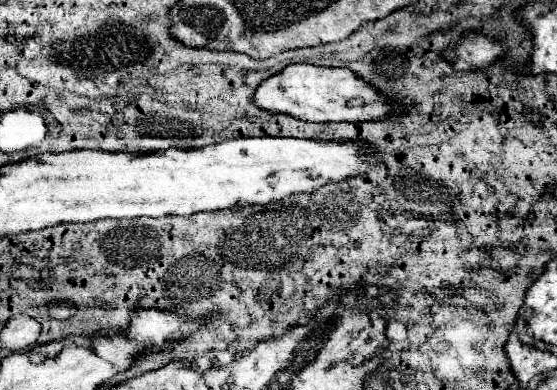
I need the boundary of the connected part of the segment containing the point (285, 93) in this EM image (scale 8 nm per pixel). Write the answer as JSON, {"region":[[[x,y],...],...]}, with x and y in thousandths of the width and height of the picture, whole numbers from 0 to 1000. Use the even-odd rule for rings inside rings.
{"region":[[[515,167],[497,192],[469,208],[454,238],[454,264],[490,295],[508,290],[537,310],[587,315],[587,310],[677,310],[691,305],[695,290],[724,290],[716,269],[698,269],[666,213],[641,203],[627,177],[562,172],[562,167]]]}

